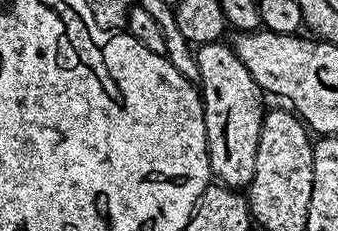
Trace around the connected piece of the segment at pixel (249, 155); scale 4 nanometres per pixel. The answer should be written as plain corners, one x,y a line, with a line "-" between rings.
224,41
207,42
198,45
195,53
201,77
201,105
205,107
210,175
220,185
238,192
244,191
255,176
255,152
259,152
259,132
265,119
266,99
255,84
247,64
239,60
232,45

